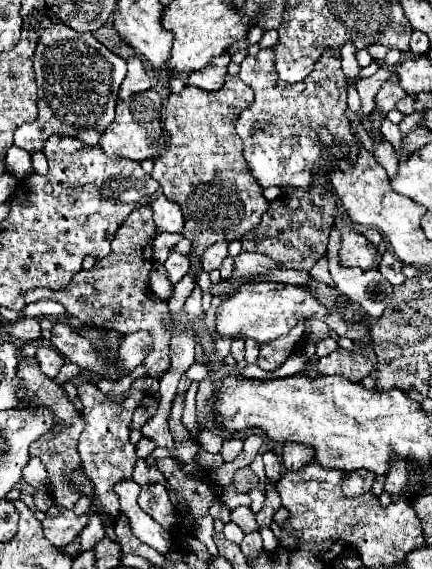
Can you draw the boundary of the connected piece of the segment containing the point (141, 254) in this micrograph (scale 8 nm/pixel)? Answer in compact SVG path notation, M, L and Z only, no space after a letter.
M150 206L136 208L126 218L126 222L118 228L112 240L112 252L106 258L96 260L92 270L78 272L78 276L74 276L74 280L62 290L48 290L48 288L30 290L24 298L26 304L42 298L50 298L66 306L66 310L84 324L94 324L96 328L108 328L118 332L138 332L138 330L150 332L154 336L154 344L142 364L148 376L160 378L170 368L168 344L170 344L172 332L170 332L168 304L152 300L148 290L148 274L154 266L154 260L152 260L154 236L156 234L154 234L152 208Z

